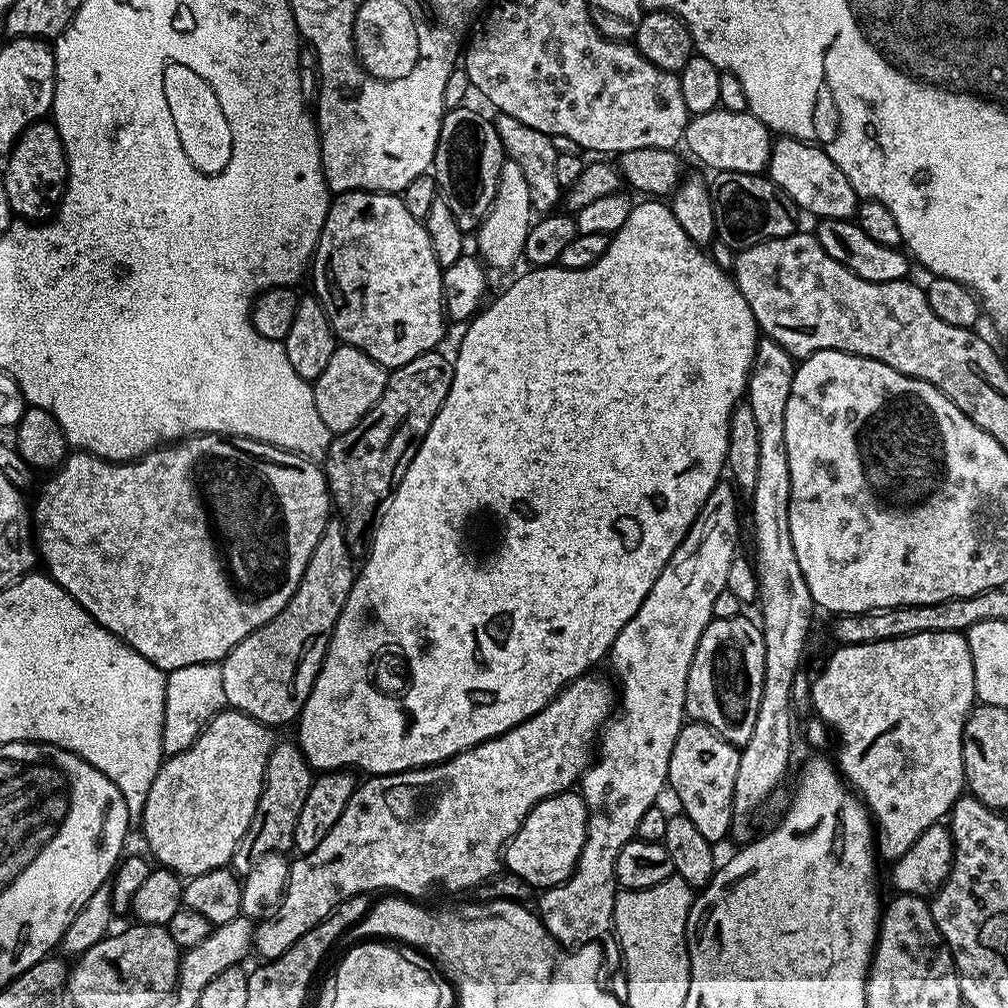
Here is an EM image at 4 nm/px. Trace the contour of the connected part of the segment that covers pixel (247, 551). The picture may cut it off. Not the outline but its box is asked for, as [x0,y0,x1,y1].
[30,436,330,674]

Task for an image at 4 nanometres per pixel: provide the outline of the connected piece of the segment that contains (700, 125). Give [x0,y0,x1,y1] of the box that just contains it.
[683,108,773,174]

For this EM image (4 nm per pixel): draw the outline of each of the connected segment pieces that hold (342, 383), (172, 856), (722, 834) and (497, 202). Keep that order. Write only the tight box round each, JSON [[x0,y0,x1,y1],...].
[[312,343,388,434],[139,710,277,878],[667,723,740,846],[474,159,533,269]]

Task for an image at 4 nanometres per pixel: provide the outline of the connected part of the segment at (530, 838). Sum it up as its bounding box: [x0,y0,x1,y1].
[502,790,588,890]

